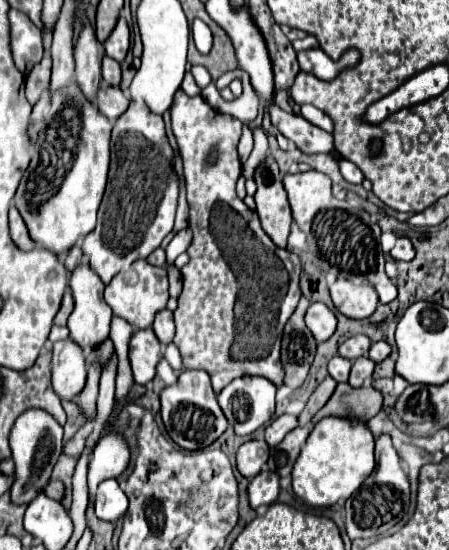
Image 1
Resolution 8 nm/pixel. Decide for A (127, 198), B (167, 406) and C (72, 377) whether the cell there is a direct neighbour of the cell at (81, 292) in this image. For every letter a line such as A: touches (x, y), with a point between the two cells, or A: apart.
A: touches (95, 271)
B: apart
C: touches (77, 342)

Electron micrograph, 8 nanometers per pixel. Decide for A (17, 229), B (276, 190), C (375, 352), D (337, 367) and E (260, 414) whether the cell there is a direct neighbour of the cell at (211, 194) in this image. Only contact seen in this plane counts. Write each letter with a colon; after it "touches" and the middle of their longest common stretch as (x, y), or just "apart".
A: apart
B: touches (267, 233)
C: apart
D: apart
E: touches (250, 375)

